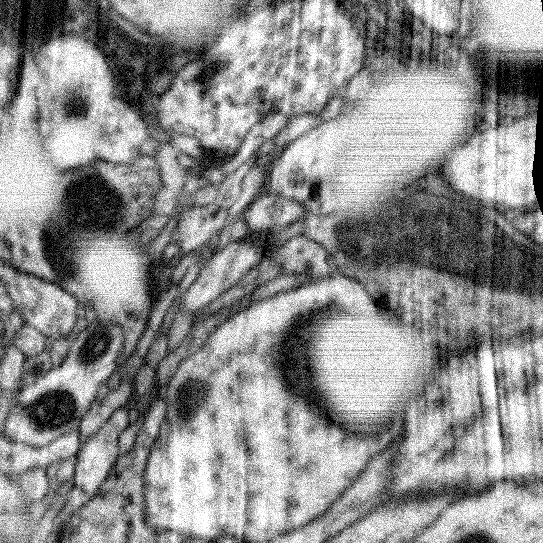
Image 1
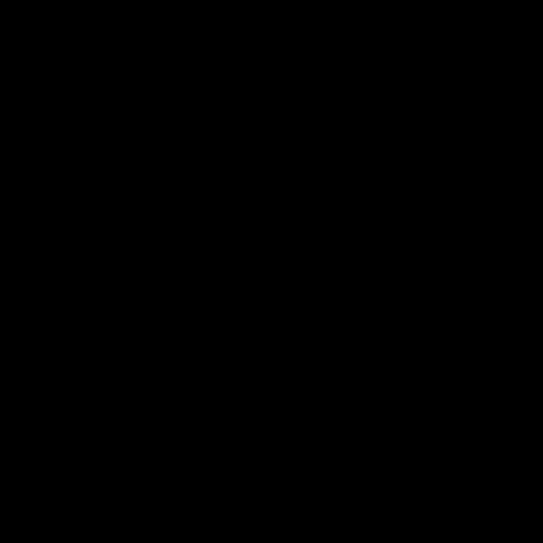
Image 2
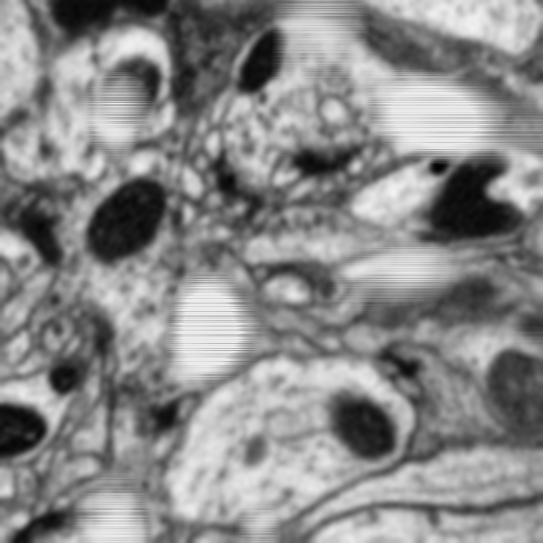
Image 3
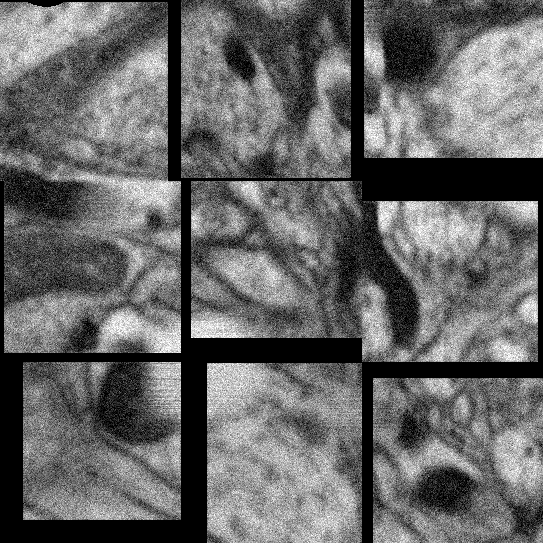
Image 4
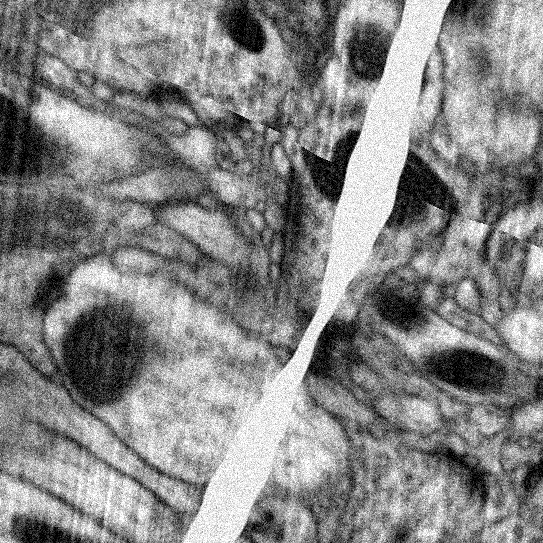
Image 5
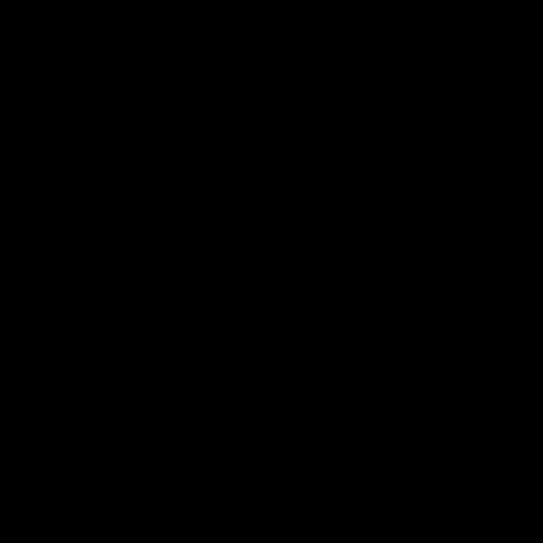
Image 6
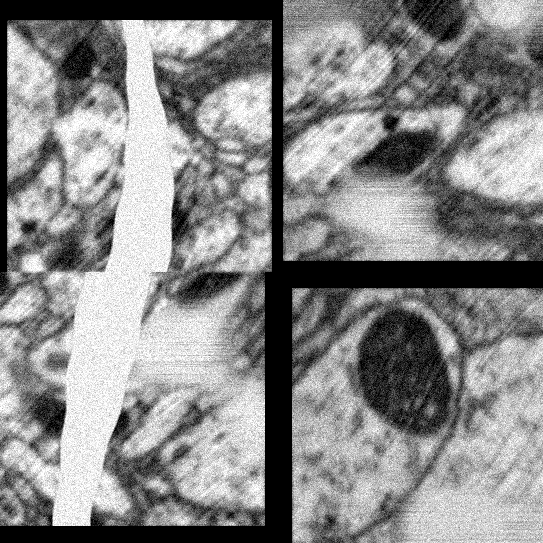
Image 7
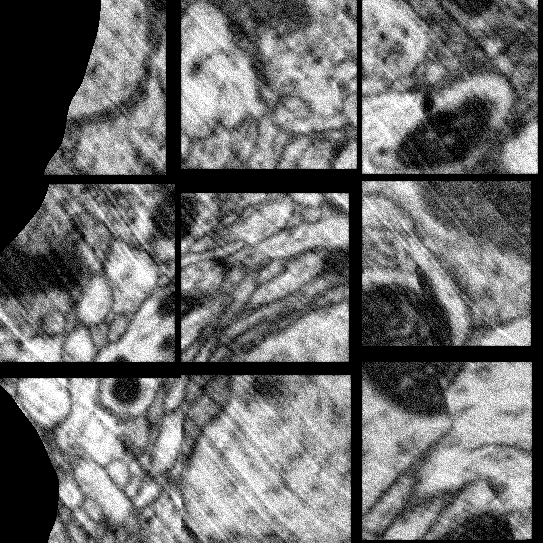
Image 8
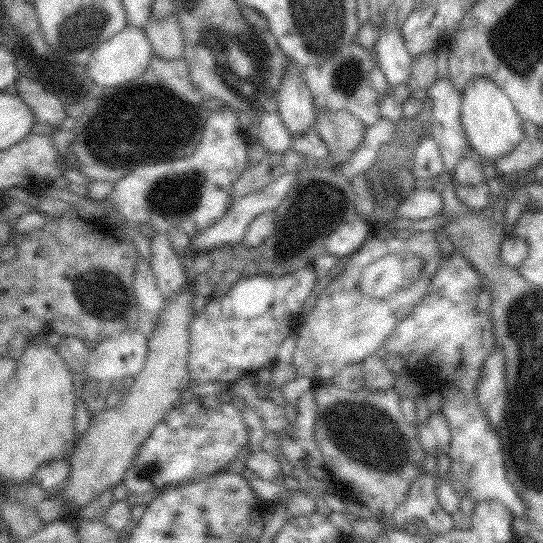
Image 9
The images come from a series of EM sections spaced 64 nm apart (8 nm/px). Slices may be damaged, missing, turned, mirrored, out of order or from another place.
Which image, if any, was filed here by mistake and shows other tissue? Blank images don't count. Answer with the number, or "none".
9

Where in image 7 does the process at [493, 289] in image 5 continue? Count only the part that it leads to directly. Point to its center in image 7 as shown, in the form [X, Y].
[20, 405]

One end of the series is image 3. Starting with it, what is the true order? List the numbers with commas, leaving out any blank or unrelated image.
3, 5, 4, 1, 8, 7

